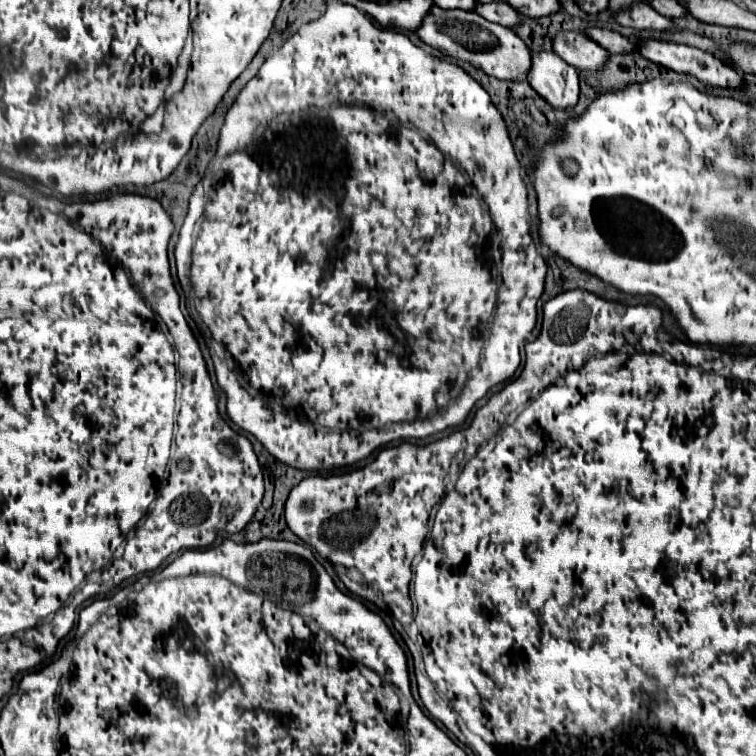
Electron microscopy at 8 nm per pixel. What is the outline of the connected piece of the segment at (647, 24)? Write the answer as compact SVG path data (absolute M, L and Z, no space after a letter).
M635 3L631 7L631 11L619 13L615 17L615 21L623 27L633 27L633 29L639 29L639 31L643 31L643 29L653 29L653 31L671 31L671 29L675 29L671 19L659 15L647 3Z

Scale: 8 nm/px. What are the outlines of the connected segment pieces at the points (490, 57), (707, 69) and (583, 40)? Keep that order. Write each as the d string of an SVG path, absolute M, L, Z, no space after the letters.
M433 7L431 15L423 21L417 33L423 39L423 43L431 45L433 49L439 49L443 55L467 61L491 77L525 79L529 75L531 49L525 45L525 41L519 39L513 29L491 23L473 11L461 11L461 9L445 11L441 7Z
M647 41L647 43L639 43L639 53L649 61L659 63L667 69L691 75L709 87L721 87L721 89L743 87L743 75L737 69L729 67L725 61L697 47Z
M577 31L557 33L553 49L563 61L585 71L601 71L601 67L605 67L605 59L609 59L609 53L601 45Z

